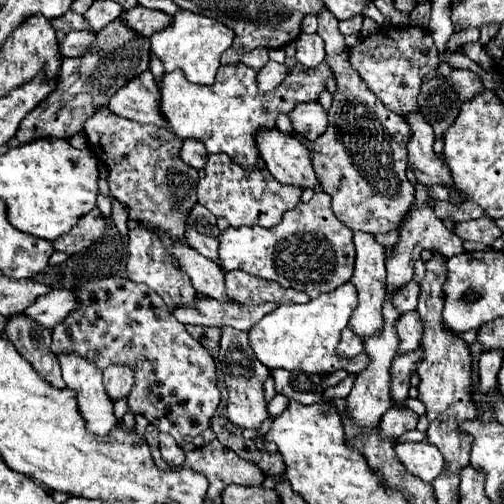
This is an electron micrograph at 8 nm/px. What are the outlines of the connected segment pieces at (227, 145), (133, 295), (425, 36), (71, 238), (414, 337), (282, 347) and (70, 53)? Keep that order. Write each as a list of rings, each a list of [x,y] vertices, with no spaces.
[[[324,59],[316,69],[306,67],[302,63],[296,63],[292,67],[292,71],[288,73],[288,77],[270,93],[260,93],[256,87],[256,71],[246,67],[246,65],[224,65],[218,69],[216,73],[216,81],[214,85],[194,85],[190,83],[184,73],[180,73],[178,69],[172,73],[164,73],[160,79],[160,111],[162,117],[166,119],[170,131],[180,137],[180,139],[198,139],[200,143],[206,145],[208,153],[226,153],[230,155],[232,161],[236,161],[238,165],[242,165],[244,169],[252,169],[252,165],[262,165],[264,161],[260,159],[258,151],[256,151],[256,141],[254,135],[260,127],[272,127],[276,121],[278,113],[288,113],[296,103],[300,101],[318,101],[320,93],[326,89],[328,79],[332,79],[334,73],[328,65],[328,61]]]
[[[112,275],[78,281],[74,283],[72,293],[80,297],[82,305],[52,329],[52,353],[80,353],[80,357],[88,357],[88,361],[92,361],[100,371],[104,371],[108,365],[128,365],[136,373],[136,385],[126,397],[128,409],[134,415],[146,417],[160,431],[170,433],[184,452],[196,449],[193,443],[185,442],[184,437],[200,435],[208,427],[208,421],[220,403],[220,393],[216,389],[216,367],[208,351],[196,339],[192,339],[184,325],[176,321],[164,301],[148,285]]]
[[[382,27],[378,33],[368,35],[356,47],[352,47],[352,65],[364,79],[370,91],[394,113],[406,115],[418,111],[416,95],[426,73],[438,69],[438,49],[430,33],[422,27]]]
[[[92,209],[92,213],[86,213],[84,217],[80,217],[80,221],[72,227],[70,233],[66,233],[64,237],[58,237],[54,241],[54,247],[58,251],[66,251],[66,253],[78,253],[82,249],[88,249],[96,239],[100,239],[104,235],[108,221],[102,217],[100,209]]]
[[[416,311],[400,315],[396,321],[396,333],[400,337],[400,343],[396,347],[398,353],[410,353],[412,349],[418,349],[420,335],[422,335],[422,321]]]
[[[348,281],[332,293],[324,293],[308,303],[280,305],[272,313],[266,313],[250,331],[248,341],[258,357],[268,369],[288,369],[304,373],[334,373],[344,369],[348,373],[360,373],[368,367],[368,355],[363,351],[354,359],[342,359],[336,355],[336,345],[340,341],[340,331],[348,325],[352,311],[356,309],[356,289]]]
[[[72,31],[66,35],[66,39],[60,43],[60,53],[64,57],[80,57],[90,49],[92,41],[96,39],[94,31]]]

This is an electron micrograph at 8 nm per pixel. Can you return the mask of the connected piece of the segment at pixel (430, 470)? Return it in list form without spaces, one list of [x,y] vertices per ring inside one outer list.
[[[428,441],[398,443],[394,449],[396,449],[396,457],[404,465],[404,469],[410,475],[420,477],[426,483],[434,481],[434,477],[438,477],[444,467],[444,459],[442,459],[440,451],[434,445],[430,445]]]

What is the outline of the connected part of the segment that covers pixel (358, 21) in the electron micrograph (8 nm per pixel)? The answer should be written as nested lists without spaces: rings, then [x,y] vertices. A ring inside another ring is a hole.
[[[352,17],[346,21],[340,21],[340,33],[342,35],[356,35],[362,29],[362,19],[364,17]]]

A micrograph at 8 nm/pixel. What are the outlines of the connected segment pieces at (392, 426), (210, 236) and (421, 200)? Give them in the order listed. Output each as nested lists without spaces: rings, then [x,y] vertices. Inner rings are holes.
[[[388,409],[380,421],[380,437],[398,441],[398,437],[406,431],[416,429],[418,415],[410,409]]]
[[[196,203],[186,217],[184,241],[204,257],[218,263],[218,235],[220,231],[216,227],[216,217],[206,207]]]
[[[418,185],[416,187],[416,201],[414,201],[414,207],[412,207],[412,213],[406,217],[404,225],[400,227],[400,239],[396,243],[394,255],[386,261],[386,271],[388,271],[386,283],[388,283],[388,291],[406,285],[412,279],[414,263],[416,263],[416,259],[420,259],[420,253],[424,249],[430,249],[434,253],[440,253],[444,259],[454,257],[454,255],[458,255],[458,253],[464,251],[462,239],[458,235],[454,235],[450,229],[446,229],[446,225],[432,213],[432,209],[426,205],[428,199],[430,199],[430,195],[426,191],[426,185]]]

